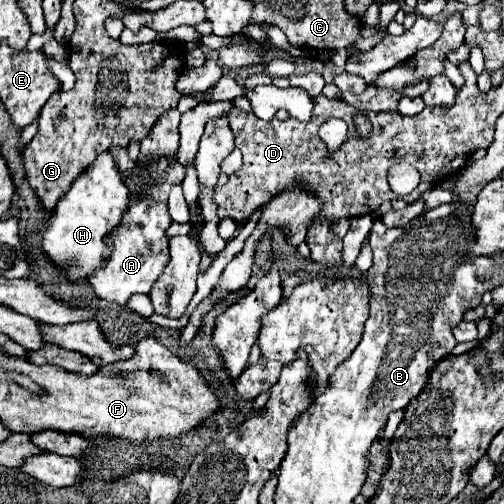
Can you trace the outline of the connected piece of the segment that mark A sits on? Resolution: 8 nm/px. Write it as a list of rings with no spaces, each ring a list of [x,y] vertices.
[[[164,158],[134,162],[132,172],[126,176],[126,186],[130,190],[130,206],[122,218],[122,224],[106,238],[106,242],[112,242],[112,254],[104,260],[104,266],[94,270],[88,278],[96,296],[124,306],[134,292],[150,294],[152,284],[168,264],[166,230],[172,224],[172,218],[168,216],[166,200],[172,186],[180,184],[184,176],[186,166],[182,166],[178,158],[172,158],[172,162],[164,162]]]

